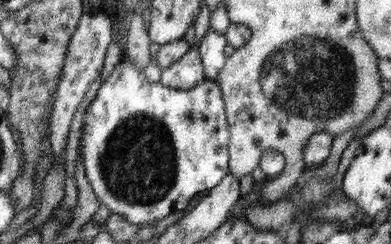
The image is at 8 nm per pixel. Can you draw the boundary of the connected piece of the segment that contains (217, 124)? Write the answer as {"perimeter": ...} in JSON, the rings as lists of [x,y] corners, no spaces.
{"perimeter":[[[123,57],[84,114],[80,151],[85,178],[100,204],[112,213],[121,214],[127,222],[137,225],[153,225],[173,212],[184,210],[196,194],[214,189],[230,174],[228,127],[221,90],[215,81],[206,79],[190,90],[170,88],[160,82],[148,82],[144,71]]]}

